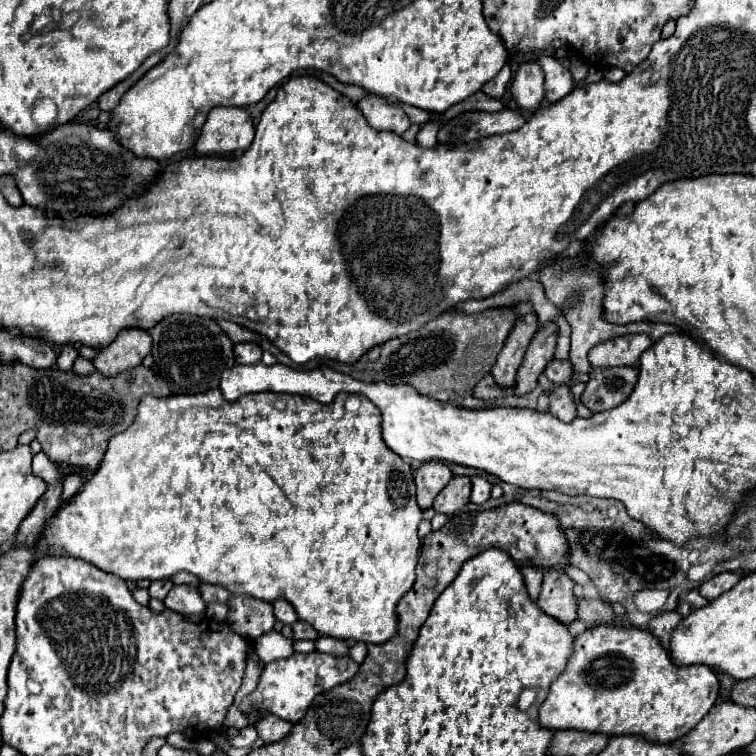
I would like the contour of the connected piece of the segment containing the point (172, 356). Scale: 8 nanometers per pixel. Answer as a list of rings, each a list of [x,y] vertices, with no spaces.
[[[171,315],[149,329],[149,335],[153,337],[153,369],[169,383],[171,393],[203,393],[215,389],[219,387],[221,371],[235,365],[231,339],[209,317]]]

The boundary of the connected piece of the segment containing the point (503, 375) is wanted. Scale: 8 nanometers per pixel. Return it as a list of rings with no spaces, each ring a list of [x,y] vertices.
[[[527,313],[527,315],[519,317],[509,339],[505,341],[503,351],[497,357],[497,363],[491,369],[491,375],[497,383],[497,387],[505,387],[505,389],[515,387],[517,369],[519,369],[523,355],[525,355],[525,351],[527,351],[537,329],[539,329],[539,321],[537,321],[535,313]]]

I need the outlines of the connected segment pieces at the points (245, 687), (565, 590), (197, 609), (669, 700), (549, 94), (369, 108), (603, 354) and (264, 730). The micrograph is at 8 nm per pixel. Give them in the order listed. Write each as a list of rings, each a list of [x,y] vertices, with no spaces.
[[[250,651],[247,660],[247,666],[245,669],[242,685],[235,695],[233,705],[239,708],[243,697],[255,690],[257,683],[259,682],[259,677],[263,669],[263,664],[258,659],[254,651]]]
[[[561,571],[543,573],[543,591],[537,605],[563,625],[569,625],[577,619],[577,597],[573,595],[575,583]]]
[[[175,585],[167,593],[163,603],[165,607],[181,615],[203,615],[205,613],[205,603],[193,585]]]
[[[599,625],[599,627],[591,627],[587,631],[583,631],[581,635],[575,637],[573,643],[573,653],[567,661],[565,671],[553,681],[547,699],[541,703],[539,707],[539,725],[551,731],[565,731],[565,729],[575,729],[575,731],[589,731],[589,733],[603,733],[603,735],[641,735],[645,741],[649,743],[675,743],[679,741],[685,733],[689,733],[705,715],[707,711],[715,705],[715,701],[719,699],[719,679],[717,675],[713,675],[713,671],[709,671],[709,667],[685,667],[685,671],[677,671],[677,667],[673,667],[673,663],[669,663],[669,655],[665,655],[665,649],[661,647],[659,639],[655,635],[651,635],[645,629],[637,629],[637,627],[613,627],[613,625]]]
[[[547,55],[539,57],[539,63],[545,73],[545,99],[549,103],[563,99],[573,89],[573,77],[569,69],[565,69],[557,59]]]
[[[367,95],[359,101],[359,109],[373,129],[393,131],[393,133],[401,135],[403,131],[409,129],[411,121],[397,103],[387,103],[387,101],[389,99],[385,99],[385,97]]]
[[[623,335],[617,339],[609,339],[599,343],[589,351],[591,367],[635,367],[641,353],[653,341],[647,335]]]
[[[265,713],[265,715],[257,721],[257,725],[255,725],[259,737],[261,737],[265,743],[273,743],[273,741],[279,741],[279,739],[287,737],[289,731],[291,731],[291,727],[293,727],[293,723],[283,721],[283,719],[279,719],[277,715],[273,715],[273,713]]]

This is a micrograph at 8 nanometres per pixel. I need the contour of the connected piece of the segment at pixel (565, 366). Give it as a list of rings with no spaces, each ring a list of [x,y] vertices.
[[[553,359],[545,369],[545,377],[555,385],[567,385],[571,381],[571,375],[573,375],[573,369],[569,361]]]

